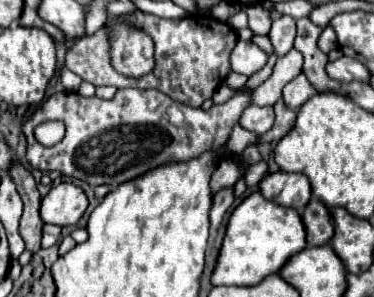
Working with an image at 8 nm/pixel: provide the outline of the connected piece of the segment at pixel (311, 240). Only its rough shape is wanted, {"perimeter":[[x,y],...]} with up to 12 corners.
{"perimeter":[[318,198],[304,208],[308,246],[334,234],[330,208]]}

